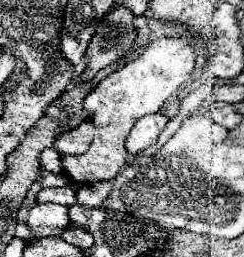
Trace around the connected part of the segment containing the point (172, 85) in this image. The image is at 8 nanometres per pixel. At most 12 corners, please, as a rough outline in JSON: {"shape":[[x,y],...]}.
{"shape":[[194,34],[152,40],[84,108],[96,136],[62,156],[76,184],[116,178],[124,140],[186,82]]}

